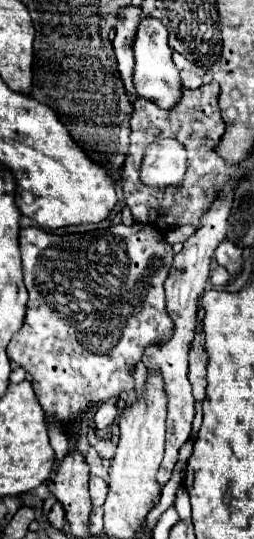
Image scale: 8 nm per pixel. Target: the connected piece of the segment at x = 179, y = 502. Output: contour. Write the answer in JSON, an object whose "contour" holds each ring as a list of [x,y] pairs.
{"contour":[[[180,487],[176,491],[176,501],[174,501],[174,507],[180,515],[180,519],[184,521],[190,521],[190,499],[188,499],[188,491],[184,487]]]}

